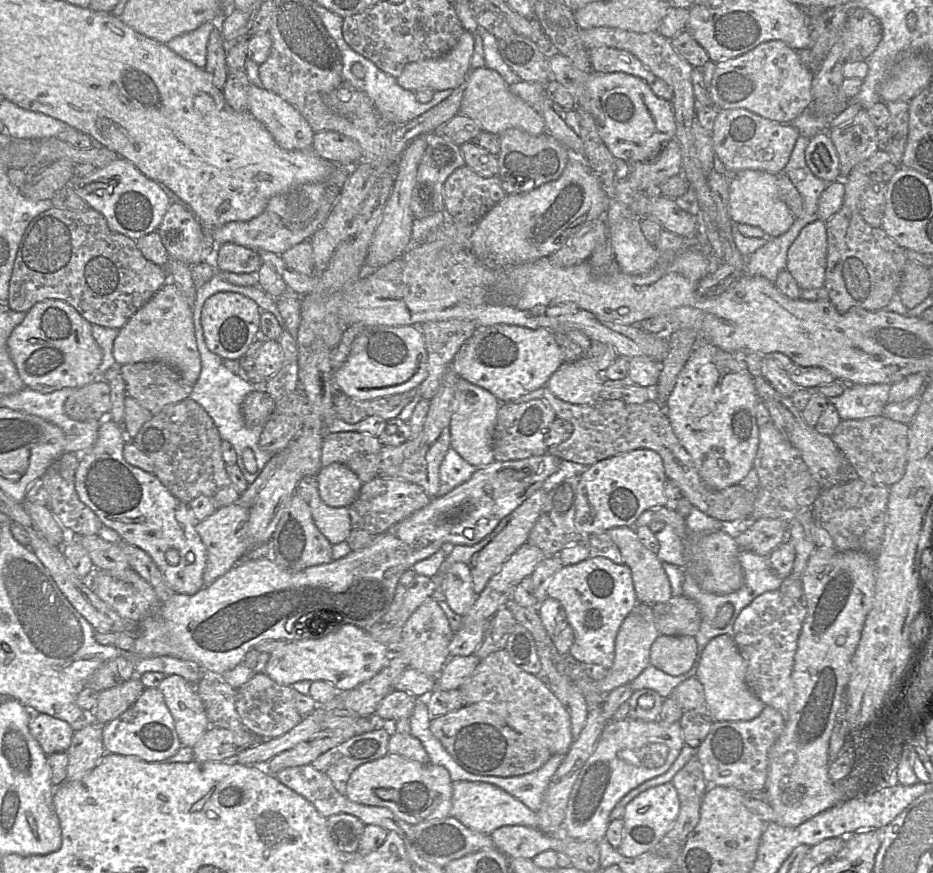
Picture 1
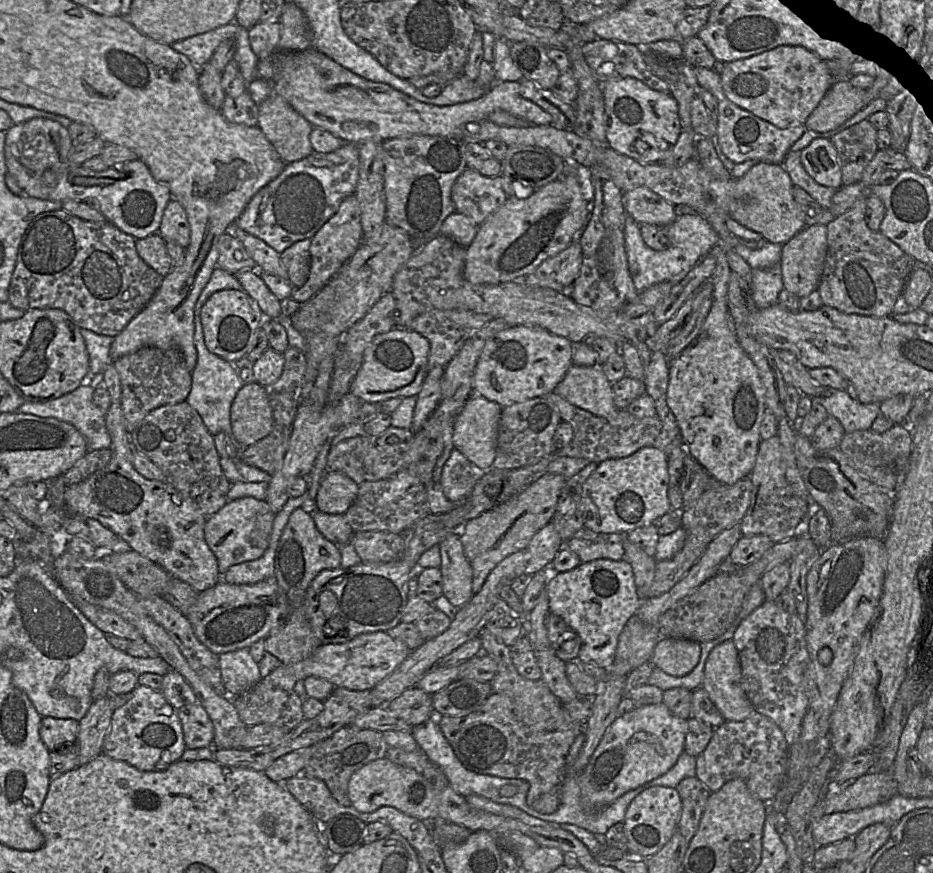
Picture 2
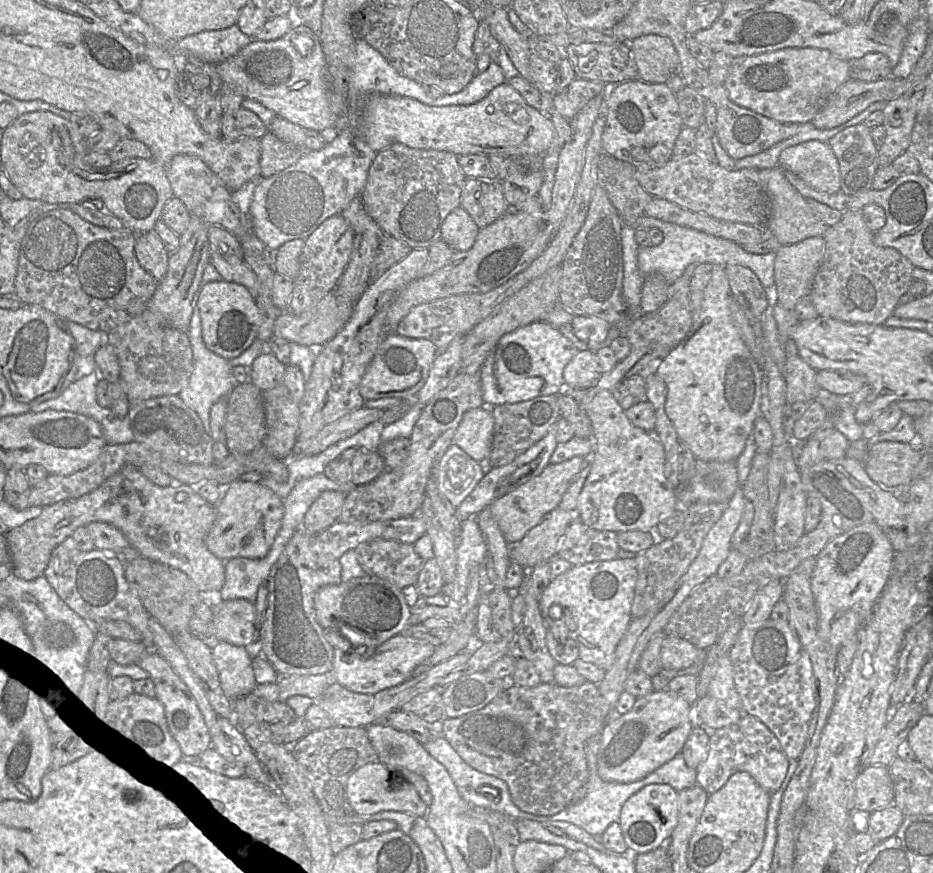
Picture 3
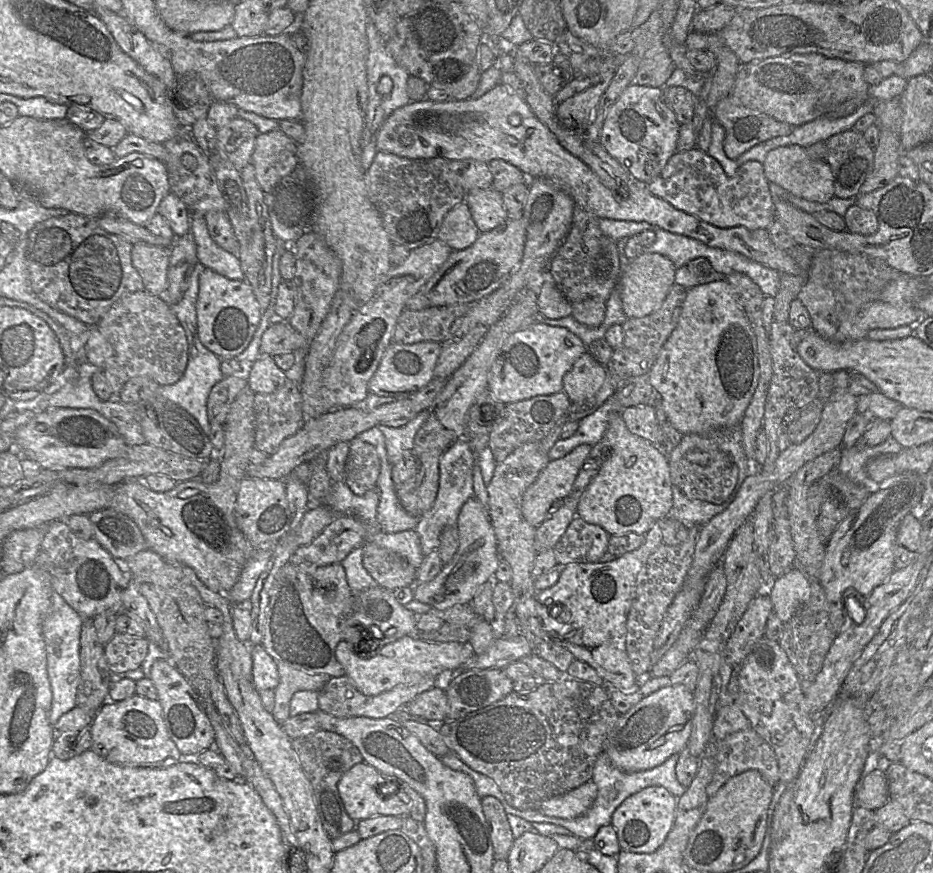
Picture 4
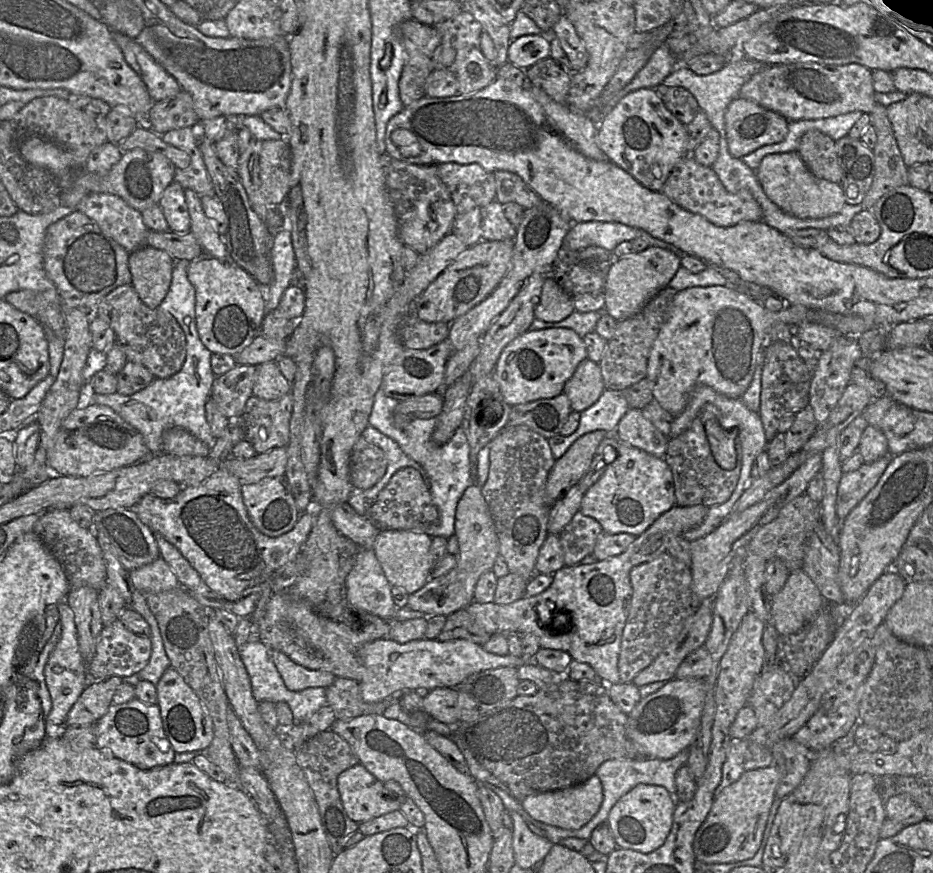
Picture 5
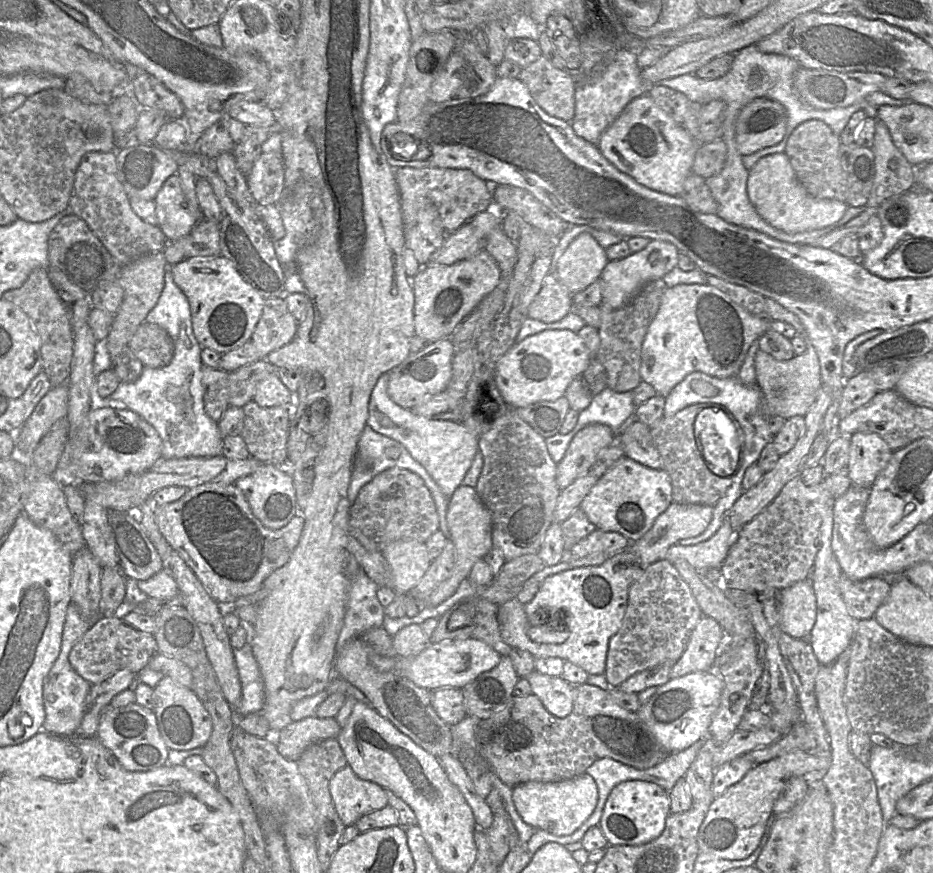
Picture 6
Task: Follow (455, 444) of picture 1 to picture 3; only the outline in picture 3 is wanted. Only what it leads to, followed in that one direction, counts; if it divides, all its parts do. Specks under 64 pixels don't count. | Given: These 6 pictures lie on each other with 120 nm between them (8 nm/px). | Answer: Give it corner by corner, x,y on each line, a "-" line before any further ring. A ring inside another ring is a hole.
479,407
468,410
456,430
453,444
459,446
471,458
480,462
490,457
494,435
492,410

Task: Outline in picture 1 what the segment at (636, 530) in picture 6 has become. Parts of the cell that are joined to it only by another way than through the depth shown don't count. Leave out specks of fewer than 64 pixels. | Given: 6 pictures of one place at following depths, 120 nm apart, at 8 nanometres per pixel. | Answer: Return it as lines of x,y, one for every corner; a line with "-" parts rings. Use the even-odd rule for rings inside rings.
583,357
574,362
564,362
551,375
545,387
565,402
593,405
601,400
603,382
603,373
-
639,448
602,459
588,466
579,477
575,526
585,536
606,532
619,526
634,527
635,521
644,511
653,507
664,507
667,503
665,495
667,476
663,461
661,456
651,449

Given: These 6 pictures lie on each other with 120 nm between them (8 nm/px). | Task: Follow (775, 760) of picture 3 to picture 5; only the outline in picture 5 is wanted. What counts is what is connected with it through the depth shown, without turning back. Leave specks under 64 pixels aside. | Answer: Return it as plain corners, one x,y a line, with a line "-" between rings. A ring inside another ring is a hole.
732,738
722,765
721,780
715,788
715,797
744,772
764,768
774,764
770,748
762,746
748,738

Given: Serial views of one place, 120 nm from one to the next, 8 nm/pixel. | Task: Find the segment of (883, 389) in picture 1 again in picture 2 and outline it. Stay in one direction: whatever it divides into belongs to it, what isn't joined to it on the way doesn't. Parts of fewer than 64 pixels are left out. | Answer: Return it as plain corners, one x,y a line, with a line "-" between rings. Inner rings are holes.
832,389
829,396
812,397
812,403
822,404
828,415
839,420
846,433
870,429
880,414
880,403
863,404
852,399
845,390

